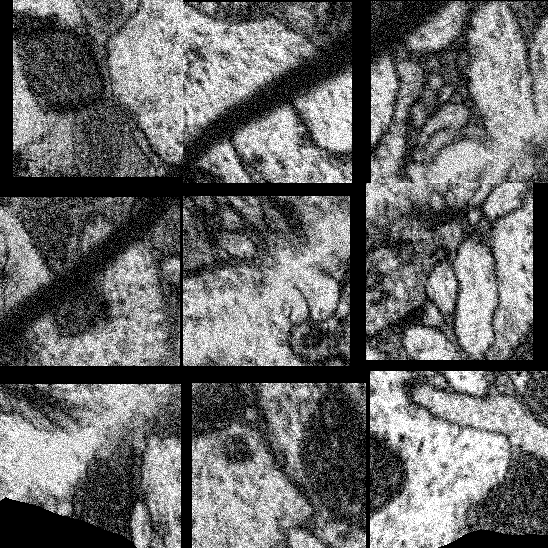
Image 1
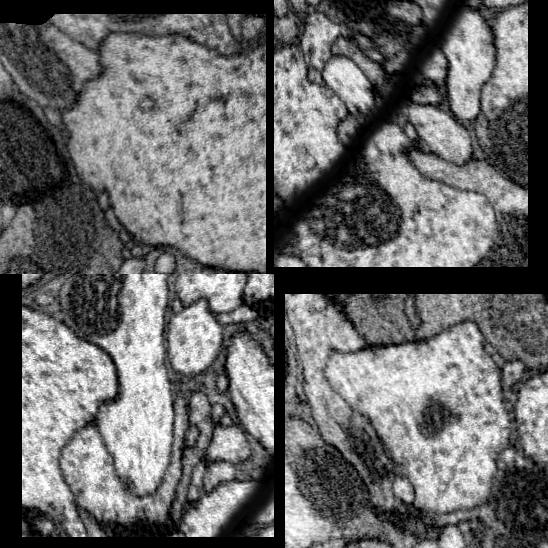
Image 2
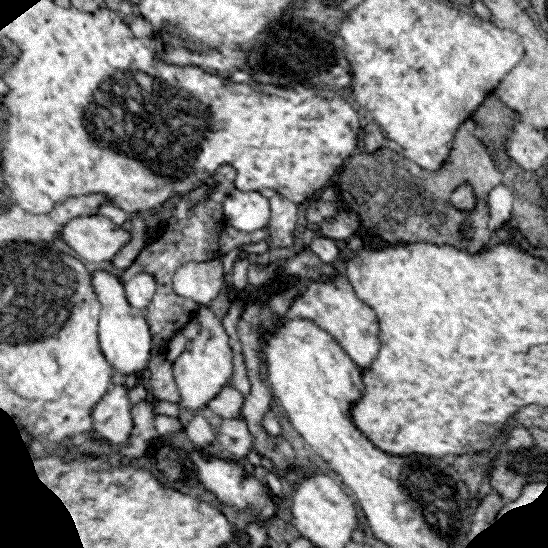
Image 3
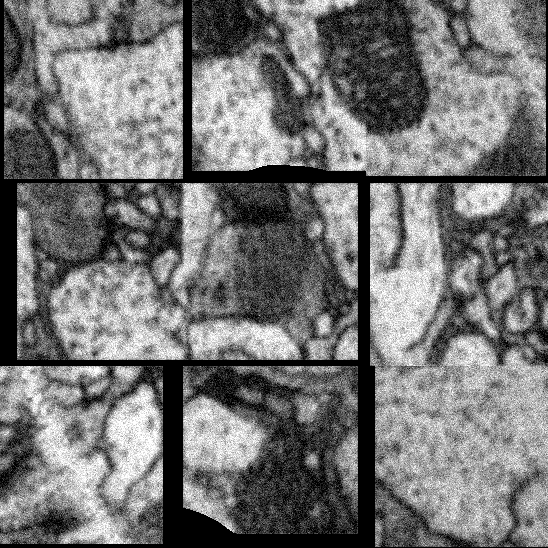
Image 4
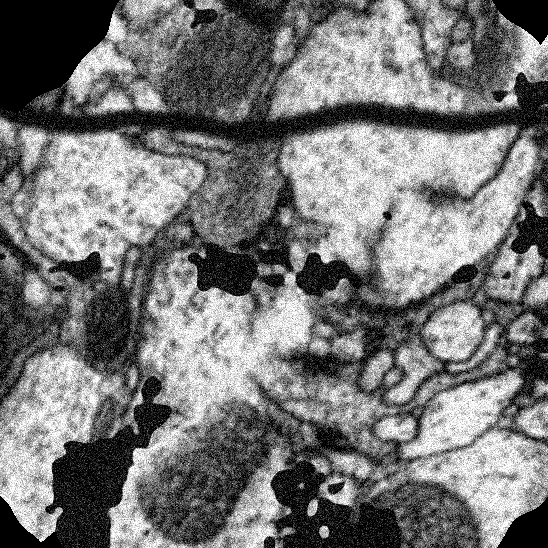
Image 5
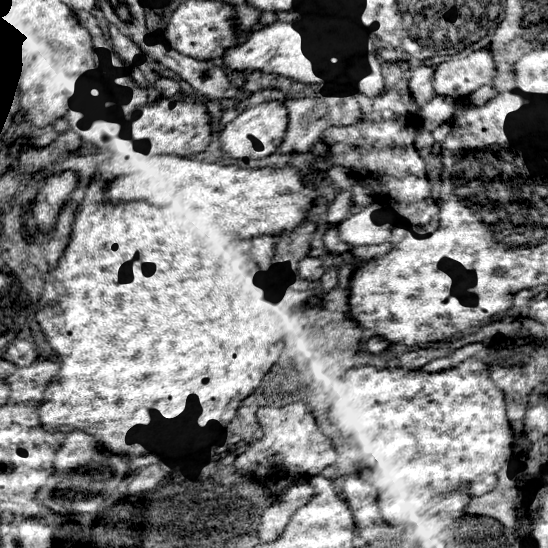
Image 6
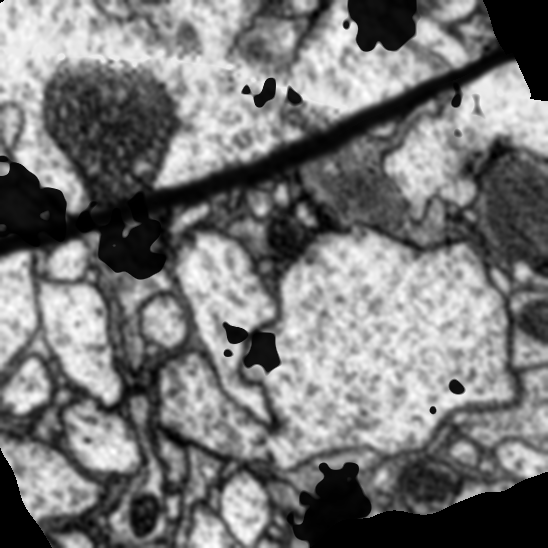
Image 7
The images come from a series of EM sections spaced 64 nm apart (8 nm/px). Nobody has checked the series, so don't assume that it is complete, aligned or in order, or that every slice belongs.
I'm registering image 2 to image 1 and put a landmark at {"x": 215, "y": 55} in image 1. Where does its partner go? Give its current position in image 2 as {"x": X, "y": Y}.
{"x": 230, "y": 96}

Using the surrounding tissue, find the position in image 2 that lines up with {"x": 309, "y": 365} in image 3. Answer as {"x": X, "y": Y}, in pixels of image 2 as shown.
{"x": 137, "y": 459}

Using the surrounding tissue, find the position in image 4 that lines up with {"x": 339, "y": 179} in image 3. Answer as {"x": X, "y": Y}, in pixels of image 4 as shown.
{"x": 97, "y": 253}

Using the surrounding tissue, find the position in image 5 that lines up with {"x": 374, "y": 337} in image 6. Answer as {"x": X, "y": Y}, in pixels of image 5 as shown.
{"x": 189, "y": 245}

